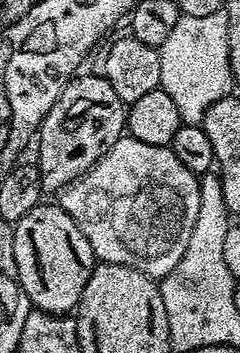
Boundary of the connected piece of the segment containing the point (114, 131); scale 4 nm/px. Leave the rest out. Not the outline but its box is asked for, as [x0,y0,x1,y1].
[36,75,128,195]

